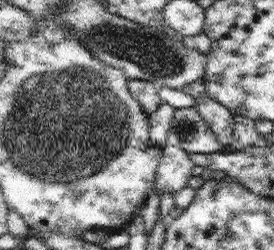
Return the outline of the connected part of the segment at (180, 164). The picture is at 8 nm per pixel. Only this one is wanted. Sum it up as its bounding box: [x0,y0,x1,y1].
[156,143,195,193]

